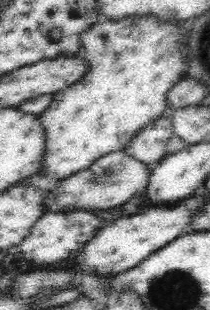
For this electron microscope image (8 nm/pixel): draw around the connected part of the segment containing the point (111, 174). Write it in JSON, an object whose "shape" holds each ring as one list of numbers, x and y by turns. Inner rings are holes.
{"shape":[[118,150,93,161,86,169,73,173,62,180,56,189,44,199,46,211,64,211,66,208,108,209,122,205,136,197,138,193,144,193,148,189,152,165,144,164,135,157]]}

